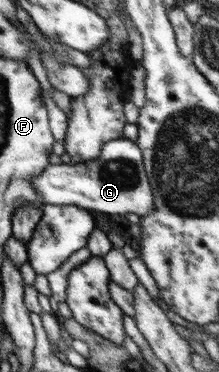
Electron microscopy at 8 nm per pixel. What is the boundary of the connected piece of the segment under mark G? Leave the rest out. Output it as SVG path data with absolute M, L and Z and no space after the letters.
M125 137L109 141L96 161L77 165L47 165L41 174L35 176L31 185L42 203L47 205L76 205L109 215L133 213L138 217L147 215L154 208L153 188L146 177L142 151Z

